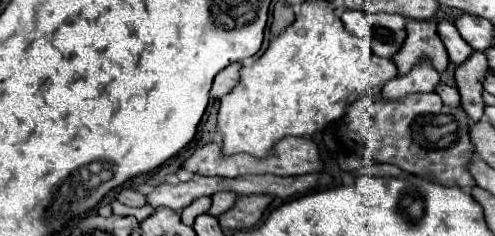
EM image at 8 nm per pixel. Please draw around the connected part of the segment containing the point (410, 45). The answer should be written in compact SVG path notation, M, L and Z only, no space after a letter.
M409 20L407 38L401 50L395 56L391 56L391 60L395 60L397 76L407 74L423 60L429 60L439 74L443 74L449 64L447 50L441 38L437 36L435 22L431 20Z

